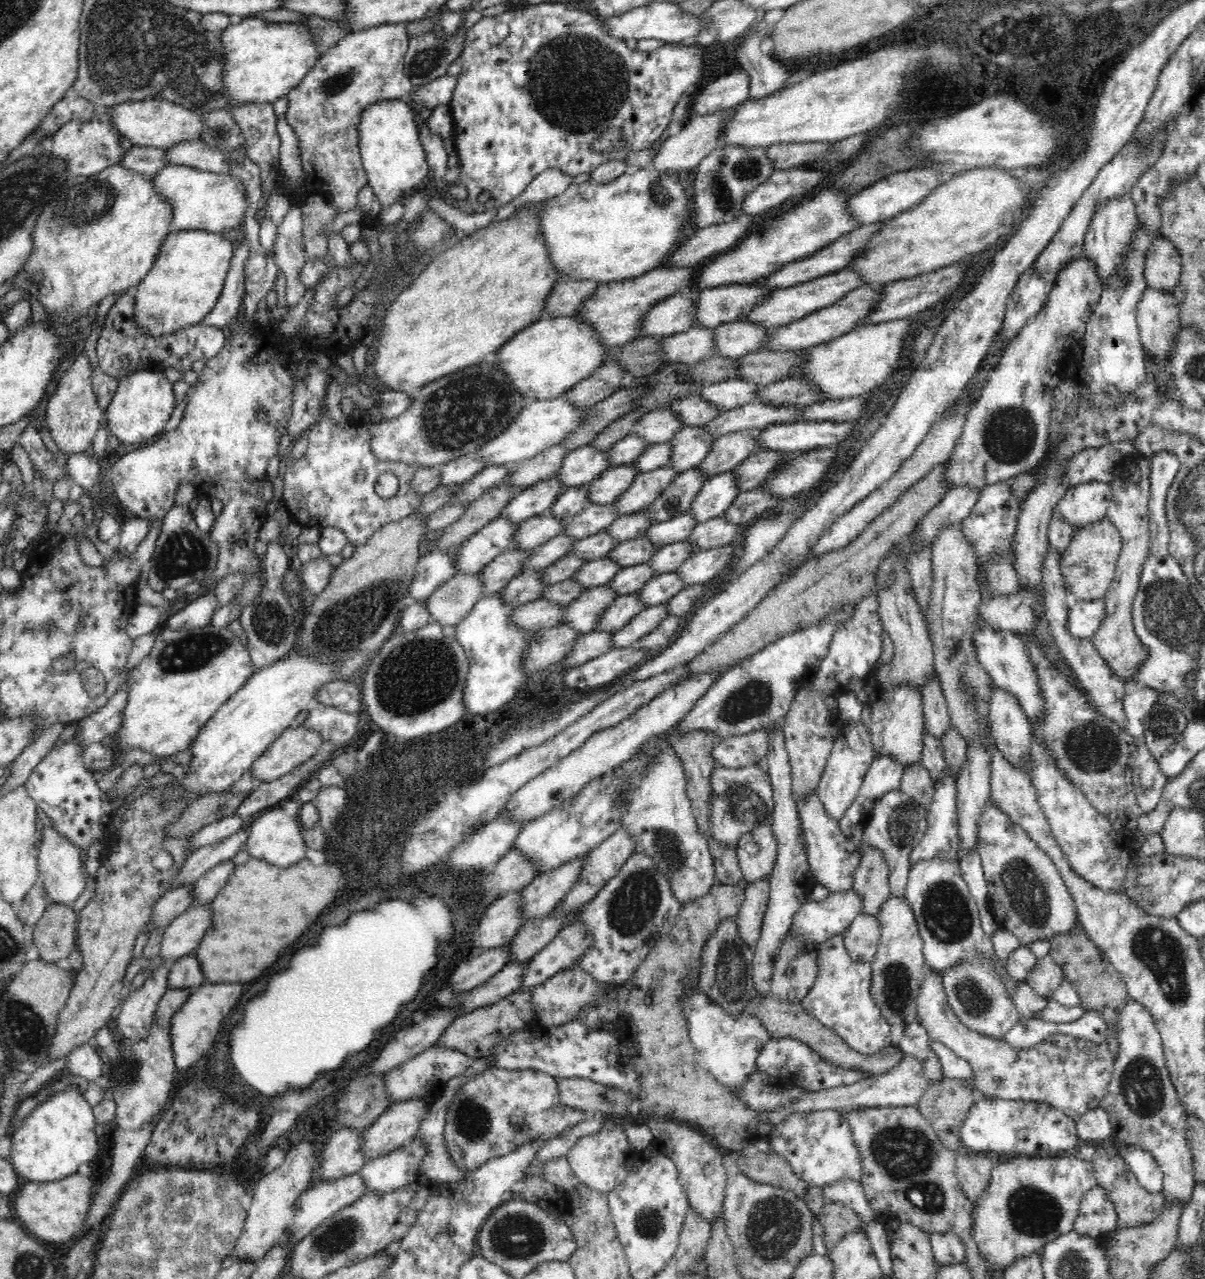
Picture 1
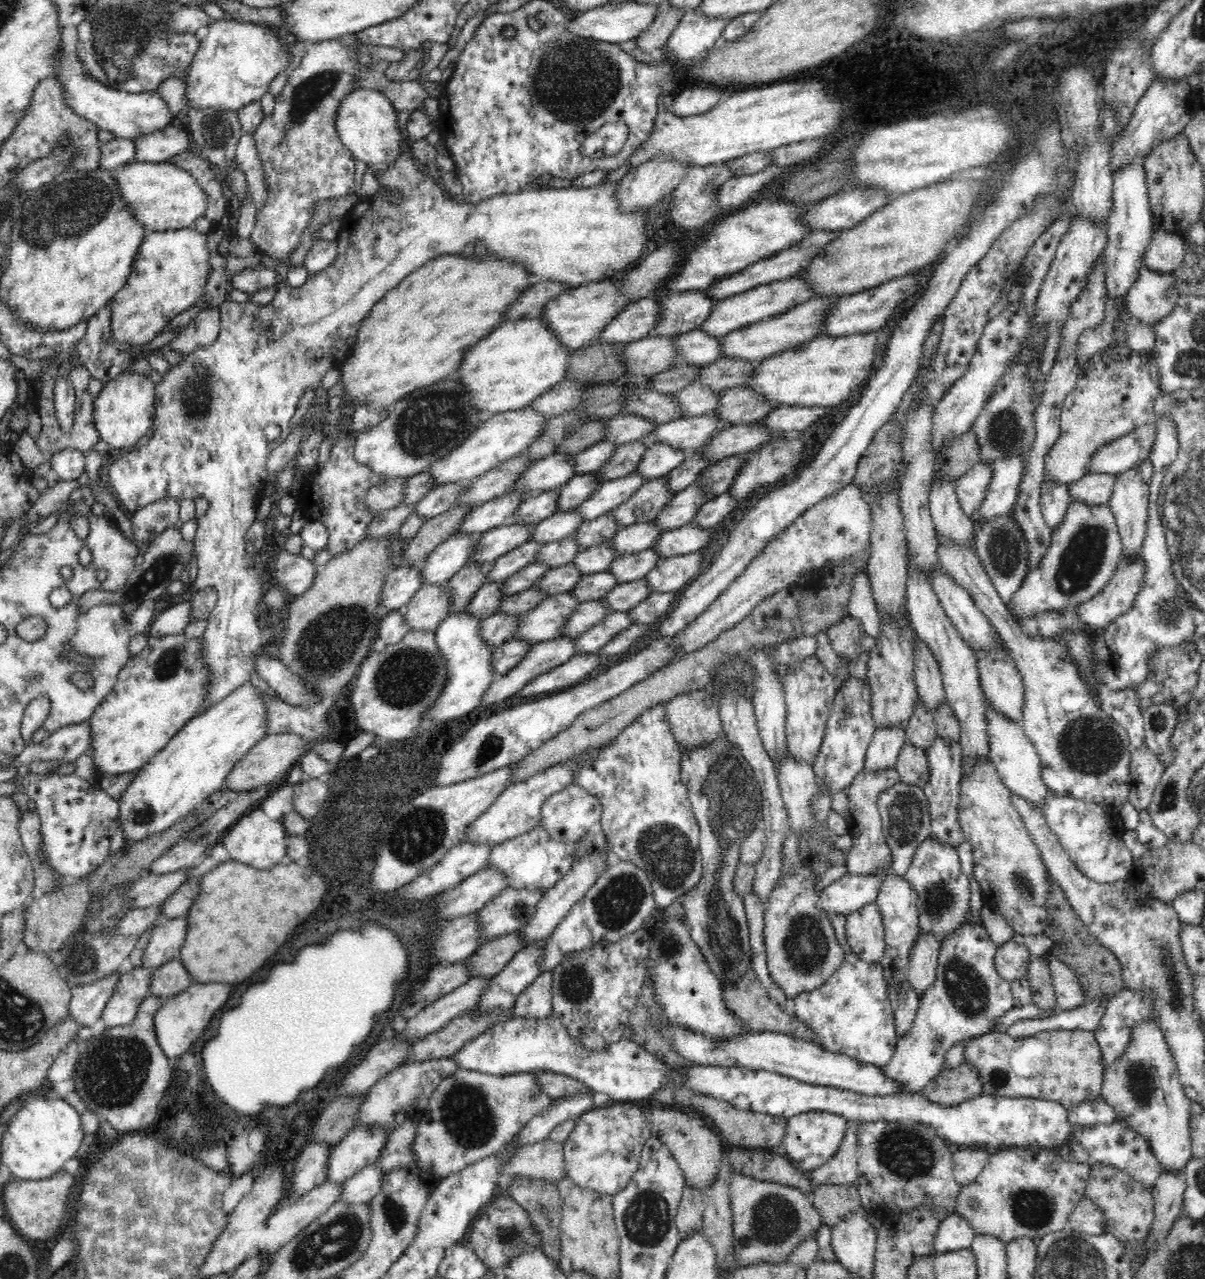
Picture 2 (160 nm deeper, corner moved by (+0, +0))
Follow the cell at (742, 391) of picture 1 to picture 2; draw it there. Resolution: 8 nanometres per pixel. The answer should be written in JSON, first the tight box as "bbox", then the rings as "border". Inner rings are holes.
{"bbox":[671,382,719,418],"border":[[[695,382],[675,392],[671,397],[677,402],[684,418],[710,414],[719,407],[719,392]]]}

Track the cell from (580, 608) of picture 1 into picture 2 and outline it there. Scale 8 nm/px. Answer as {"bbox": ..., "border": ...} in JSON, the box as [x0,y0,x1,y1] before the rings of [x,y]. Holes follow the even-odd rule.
{"bbox":[513,591,580,644],"border":[[[571,591],[546,597],[529,610],[528,616],[514,632],[513,639],[526,640],[532,644],[562,637],[566,622],[578,603],[580,600]]]}

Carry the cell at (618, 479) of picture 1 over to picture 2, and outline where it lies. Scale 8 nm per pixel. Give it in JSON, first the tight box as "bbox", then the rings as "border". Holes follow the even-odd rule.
{"bbox":[558,473,602,511],"border":[[[586,473],[570,478],[566,484],[558,489],[560,492],[560,500],[558,500],[558,505],[560,506],[558,506],[558,511],[568,511],[578,508],[600,486],[602,486],[602,481],[596,477],[595,473]]]}

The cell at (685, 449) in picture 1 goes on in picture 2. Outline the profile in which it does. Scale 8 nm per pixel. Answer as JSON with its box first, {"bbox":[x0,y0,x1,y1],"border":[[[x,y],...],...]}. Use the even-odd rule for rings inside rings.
{"bbox":[635,442,686,479],"border":[[[656,442],[646,449],[642,460],[636,467],[635,474],[644,479],[659,479],[674,470],[686,459],[683,450]]]}

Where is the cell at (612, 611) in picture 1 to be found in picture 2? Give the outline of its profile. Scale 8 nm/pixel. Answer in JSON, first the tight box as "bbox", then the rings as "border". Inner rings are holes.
{"bbox":[562,600,614,638],"border":[[[599,600],[581,601],[570,614],[566,628],[562,632],[562,637],[576,638],[582,636],[586,630],[590,630],[592,626],[600,624],[606,620],[608,614],[612,614],[614,610],[607,608],[605,604]]]}

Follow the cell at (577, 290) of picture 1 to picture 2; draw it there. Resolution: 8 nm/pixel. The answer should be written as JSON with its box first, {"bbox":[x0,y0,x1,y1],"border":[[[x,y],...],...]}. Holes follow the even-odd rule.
{"bbox":[503,280,570,320],"border":[[[534,280],[527,290],[518,296],[518,300],[505,310],[503,318],[507,320],[538,319],[548,302],[552,302],[562,292],[570,290],[570,284],[562,282]]]}

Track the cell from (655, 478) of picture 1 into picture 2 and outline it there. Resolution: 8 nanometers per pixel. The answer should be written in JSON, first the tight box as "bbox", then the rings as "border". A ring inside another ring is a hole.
{"bbox":[578,474,644,520],"border":[[[636,474],[618,478],[612,481],[602,482],[598,490],[592,492],[588,500],[584,500],[578,506],[578,513],[586,520],[594,520],[604,514],[610,515],[612,509],[620,506],[620,503],[628,501],[644,484],[644,477]]]}

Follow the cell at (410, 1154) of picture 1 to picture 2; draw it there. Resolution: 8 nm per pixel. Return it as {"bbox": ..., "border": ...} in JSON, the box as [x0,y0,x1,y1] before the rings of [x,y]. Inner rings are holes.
{"bbox":[339,1164,384,1204],"border":[[[375,1164],[361,1168],[341,1183],[339,1200],[346,1204],[367,1204],[380,1190],[384,1173]]]}

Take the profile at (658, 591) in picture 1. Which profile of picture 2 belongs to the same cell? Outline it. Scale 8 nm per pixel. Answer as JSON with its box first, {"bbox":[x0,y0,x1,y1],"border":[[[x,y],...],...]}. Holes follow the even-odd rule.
{"bbox":[601,578,654,612],"border":[[[642,578],[622,584],[618,583],[602,596],[601,601],[611,610],[628,612],[640,604],[652,591],[654,590],[651,590]]]}

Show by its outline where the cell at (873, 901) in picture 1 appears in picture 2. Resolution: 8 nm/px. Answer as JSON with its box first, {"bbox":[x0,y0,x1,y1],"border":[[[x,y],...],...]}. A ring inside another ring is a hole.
{"bbox":[831,768,900,875],"border":[[[863,768],[863,771],[855,776],[850,786],[833,794],[831,808],[838,812],[840,816],[843,816],[847,822],[848,834],[846,840],[852,843],[845,858],[847,872],[851,875],[877,873],[882,869],[888,870],[887,866],[892,862],[892,856],[890,845],[886,842],[883,833],[877,802],[881,792],[900,781],[900,775],[895,768],[878,772]]]}

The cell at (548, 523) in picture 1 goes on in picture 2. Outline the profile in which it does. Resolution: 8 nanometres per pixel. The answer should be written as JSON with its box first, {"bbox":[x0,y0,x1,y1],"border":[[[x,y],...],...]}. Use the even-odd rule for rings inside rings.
{"bbox":[472,524,535,565],"border":[[[504,524],[500,527],[482,533],[478,546],[472,554],[472,563],[489,565],[496,561],[496,558],[512,552],[514,548],[531,541],[534,534],[532,526],[535,524]]]}

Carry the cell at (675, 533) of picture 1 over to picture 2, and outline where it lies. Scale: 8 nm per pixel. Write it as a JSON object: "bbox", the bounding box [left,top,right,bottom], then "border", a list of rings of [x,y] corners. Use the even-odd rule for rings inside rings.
{"bbox":[608,522,666,555],"border":[[[654,522],[634,524],[628,527],[622,527],[614,538],[609,540],[608,544],[612,544],[616,555],[634,554],[642,550],[651,549],[652,544],[660,538],[659,536],[666,531],[660,531]]]}

